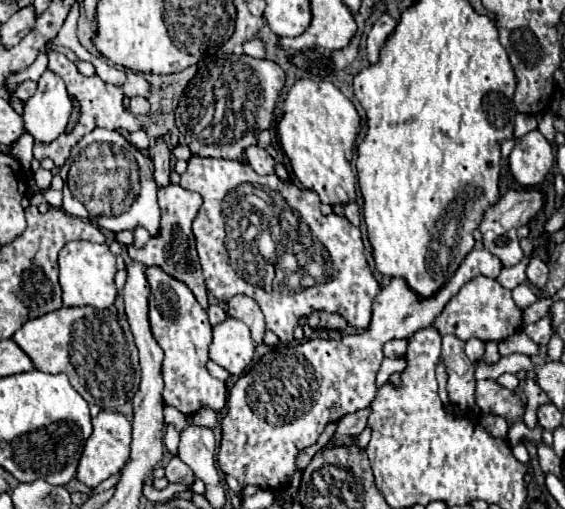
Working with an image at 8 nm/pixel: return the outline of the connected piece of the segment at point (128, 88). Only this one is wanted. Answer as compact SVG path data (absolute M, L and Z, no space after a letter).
M50 51L50 53L48 53L48 69L54 69L54 73L58 73L58 75L64 79L68 93L80 103L80 121L78 121L78 125L76 125L70 133L60 135L54 143L50 143L50 145L34 145L34 157L36 157L36 159L50 157L50 159L56 163L56 167L62 167L62 165L68 161L72 147L74 147L86 133L90 133L90 131L96 129L96 127L106 127L106 129L124 131L124 133L132 133L132 131L142 129L142 121L138 121L138 117L134 117L134 115L124 107L124 97L134 97L134 95L144 95L144 97L148 97L148 93L150 93L150 85L148 85L146 79L140 77L140 73L128 71L124 85L110 85L110 83L104 83L98 75L94 75L94 77L82 75L82 73L76 69L76 65L74 65L66 55L58 53L58 51Z

